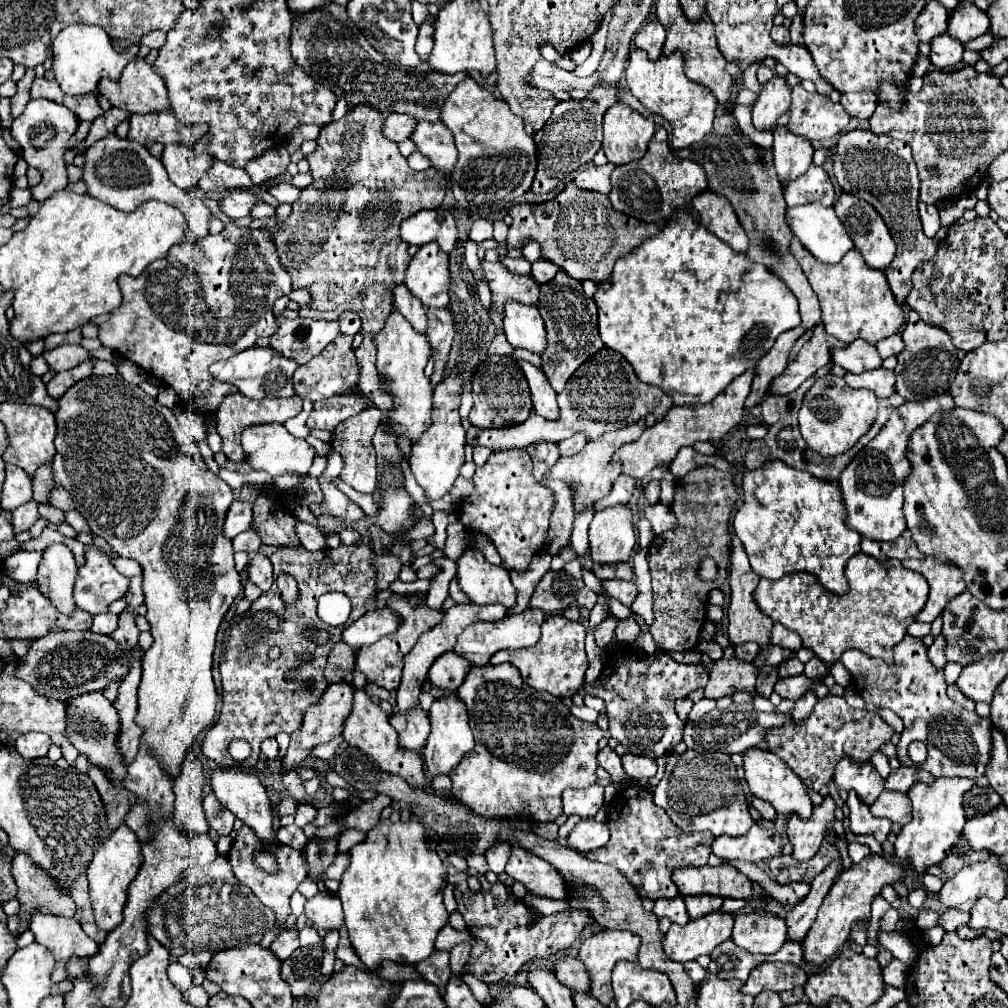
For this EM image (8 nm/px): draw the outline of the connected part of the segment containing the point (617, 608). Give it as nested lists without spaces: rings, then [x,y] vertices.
[[[603,589],[603,595],[607,601],[609,600],[611,614],[615,615],[615,617],[617,617],[619,620],[625,619],[632,615],[632,612],[629,607],[623,605],[618,600],[609,597],[604,589]]]

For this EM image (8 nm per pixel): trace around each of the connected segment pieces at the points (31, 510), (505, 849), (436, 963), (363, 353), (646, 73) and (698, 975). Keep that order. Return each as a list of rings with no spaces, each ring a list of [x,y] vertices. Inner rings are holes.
[[[29,501],[29,503],[21,505],[19,509],[11,511],[11,525],[13,525],[15,535],[23,533],[23,531],[29,531],[29,527],[37,519],[39,519],[39,511],[37,511],[37,503],[35,501]]]
[[[495,843],[491,849],[485,851],[485,857],[487,857],[487,863],[489,863],[489,869],[497,875],[503,873],[509,857],[511,857],[511,845],[509,843]]]
[[[435,949],[435,953],[427,959],[427,961],[419,961],[419,965],[415,965],[415,969],[423,975],[425,981],[431,981],[435,985],[441,987],[441,993],[445,993],[445,985],[451,977],[449,971],[449,951],[439,951]]]
[[[359,105],[347,111],[343,119],[321,127],[321,133],[317,137],[317,149],[307,157],[313,183],[307,185],[301,197],[293,203],[291,217],[275,235],[275,247],[281,265],[289,271],[293,279],[293,289],[307,289],[311,295],[311,301],[301,307],[301,317],[339,319],[347,311],[355,311],[359,315],[365,337],[359,348],[354,350],[360,366],[358,387],[382,410],[383,417],[387,417],[393,402],[379,385],[375,366],[375,333],[383,327],[383,321],[391,313],[389,289],[395,283],[403,283],[405,269],[411,259],[407,255],[407,245],[399,237],[399,225],[403,219],[411,217],[411,213],[417,213],[419,209],[439,207],[447,187],[445,177],[435,173],[433,169],[413,171],[407,165],[407,159],[399,153],[397,145],[383,137],[383,121],[383,113],[367,105]]]
[[[635,47],[629,55],[629,63],[627,63],[627,71],[625,71],[627,87],[631,89],[633,97],[637,97],[649,111],[665,117],[671,123],[673,149],[685,149],[691,143],[701,141],[711,131],[715,109],[717,109],[717,101],[715,101],[715,95],[711,93],[711,89],[689,81],[683,71],[683,63],[685,61],[679,51],[671,53],[669,57],[661,55],[659,59],[651,61],[647,57],[647,53],[643,53],[641,49]]]
[[[687,961],[683,967],[685,967],[687,975],[693,979],[693,983],[701,983],[705,979],[705,975],[707,975],[707,971],[697,961]]]

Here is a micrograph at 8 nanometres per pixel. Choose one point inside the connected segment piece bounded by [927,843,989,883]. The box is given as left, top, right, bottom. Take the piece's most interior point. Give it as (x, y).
(962, 855)

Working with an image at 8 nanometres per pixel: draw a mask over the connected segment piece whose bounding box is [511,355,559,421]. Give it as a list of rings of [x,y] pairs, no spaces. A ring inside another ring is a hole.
[[[511,355],[511,359],[515,359],[515,363],[523,369],[525,379],[529,383],[531,389],[531,401],[533,401],[533,409],[537,411],[537,415],[543,415],[549,421],[555,421],[559,417],[559,407],[557,407],[557,393],[551,389],[545,373],[541,369],[537,369],[535,365],[531,365],[525,359],[517,359],[515,355]]]

